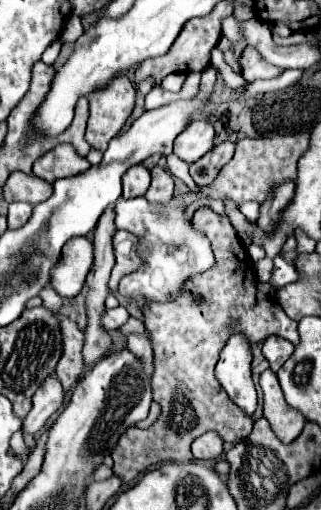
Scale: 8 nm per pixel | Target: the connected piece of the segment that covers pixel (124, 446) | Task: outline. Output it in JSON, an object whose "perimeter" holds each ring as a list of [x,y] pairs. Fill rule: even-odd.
{"perimeter":[[[202,207],[194,213],[194,227],[208,233],[208,237],[212,241],[212,249],[216,249],[216,265],[210,271],[184,283],[182,293],[178,295],[176,301],[172,301],[172,303],[148,301],[144,305],[144,319],[146,319],[144,323],[152,335],[152,349],[154,349],[152,397],[156,403],[162,405],[162,415],[150,429],[134,429],[134,427],[128,429],[120,437],[116,449],[112,451],[114,475],[118,475],[124,485],[128,485],[142,471],[146,471],[150,465],[156,465],[160,461],[194,461],[194,457],[190,455],[190,445],[196,437],[200,437],[206,431],[214,429],[214,431],[218,431],[224,442],[230,443],[236,443],[250,435],[254,421],[238,405],[230,403],[230,397],[226,395],[226,391],[222,389],[222,385],[218,383],[218,379],[214,375],[218,355],[232,333],[244,333],[252,345],[264,341],[270,335],[280,335],[280,337],[292,341],[294,345],[300,343],[300,337],[296,331],[298,323],[292,319],[288,323],[288,315],[280,309],[278,301],[272,301],[270,297],[258,293],[254,265],[252,265],[246,249],[242,247],[242,241],[240,241],[236,229],[232,227],[230,219],[226,215],[222,217],[222,215],[214,213],[210,207]],[[174,403],[180,403],[180,411],[172,411]]]}

